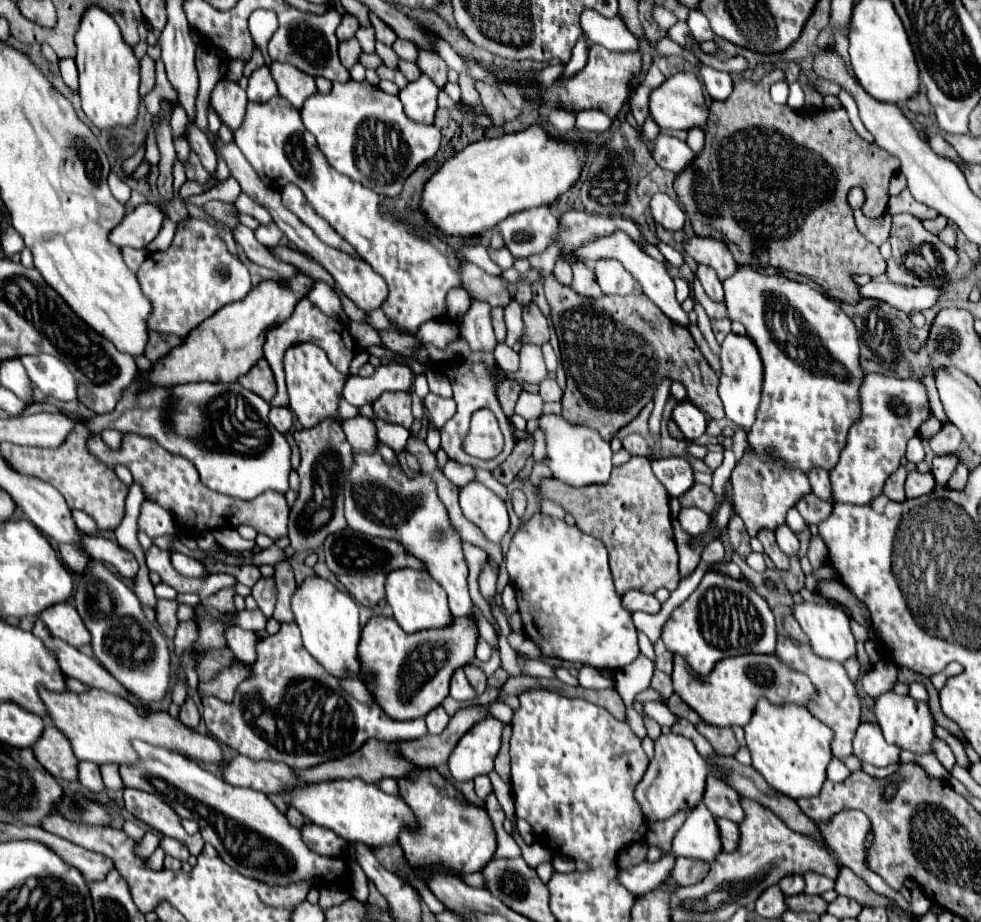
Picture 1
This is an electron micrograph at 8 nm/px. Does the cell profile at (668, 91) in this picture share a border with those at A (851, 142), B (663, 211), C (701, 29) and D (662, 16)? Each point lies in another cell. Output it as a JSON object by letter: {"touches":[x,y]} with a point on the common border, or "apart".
{"A":{"touches":[707,118]},"B":"apart","C":"apart","D":"apart"}

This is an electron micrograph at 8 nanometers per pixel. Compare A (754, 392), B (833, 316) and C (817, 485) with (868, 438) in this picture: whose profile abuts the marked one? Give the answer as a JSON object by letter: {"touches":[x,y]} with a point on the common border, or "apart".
{"A":"apart","B":{"touches":[852,423]},"C":{"touches":[830,486]}}

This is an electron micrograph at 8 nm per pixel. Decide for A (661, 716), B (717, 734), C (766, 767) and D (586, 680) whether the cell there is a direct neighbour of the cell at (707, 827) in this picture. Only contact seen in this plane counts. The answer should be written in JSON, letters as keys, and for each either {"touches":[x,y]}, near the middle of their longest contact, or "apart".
{"A":"apart","B":"apart","C":"apart","D":"apart"}

